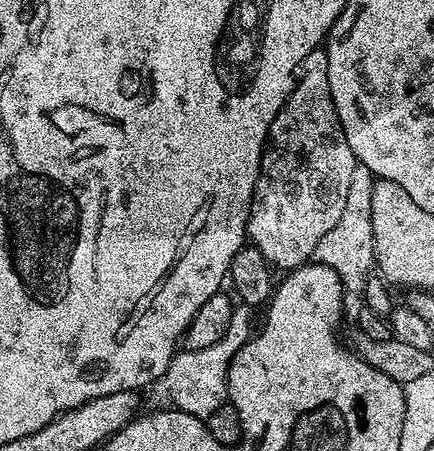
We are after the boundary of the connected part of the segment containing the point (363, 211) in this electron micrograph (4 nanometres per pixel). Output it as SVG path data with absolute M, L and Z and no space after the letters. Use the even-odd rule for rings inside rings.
M360 164L355 168L352 172L352 185L348 188L348 200L344 203L344 213L340 216L340 221L314 249L313 261L332 268L332 272L340 276L347 291L365 291L366 282L371 278L376 266L372 228L372 194L375 181L374 175L368 168Z

